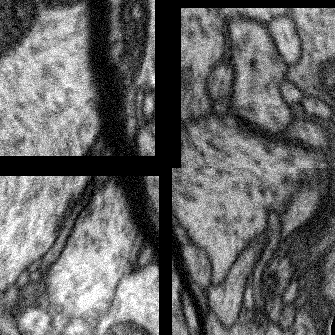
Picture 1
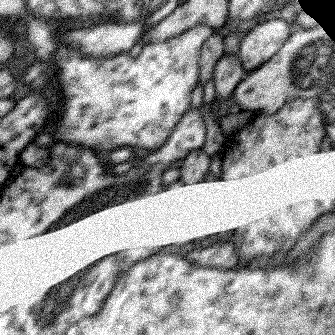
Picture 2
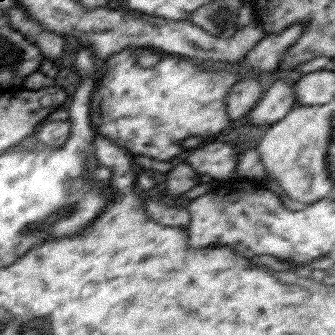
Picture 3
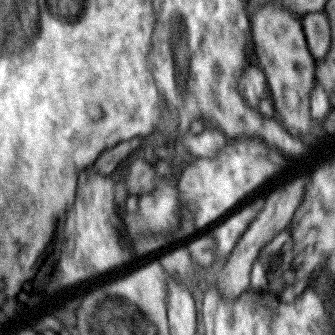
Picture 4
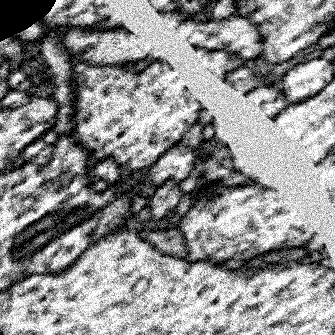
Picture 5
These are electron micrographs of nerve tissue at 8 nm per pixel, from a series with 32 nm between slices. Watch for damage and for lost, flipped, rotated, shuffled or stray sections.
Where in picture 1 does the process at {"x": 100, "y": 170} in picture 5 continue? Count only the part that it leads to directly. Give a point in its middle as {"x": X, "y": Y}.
{"x": 149, "y": 108}

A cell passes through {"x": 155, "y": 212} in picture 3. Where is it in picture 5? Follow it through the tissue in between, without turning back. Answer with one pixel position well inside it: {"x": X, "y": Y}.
{"x": 168, "y": 241}

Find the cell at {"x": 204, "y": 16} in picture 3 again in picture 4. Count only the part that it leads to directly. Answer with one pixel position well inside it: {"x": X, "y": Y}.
{"x": 277, "y": 256}

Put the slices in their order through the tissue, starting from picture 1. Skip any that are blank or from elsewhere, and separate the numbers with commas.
1, 2, 5, 4, 3

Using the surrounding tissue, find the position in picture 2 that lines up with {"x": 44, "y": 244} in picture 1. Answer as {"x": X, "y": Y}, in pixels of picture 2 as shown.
{"x": 330, "y": 244}

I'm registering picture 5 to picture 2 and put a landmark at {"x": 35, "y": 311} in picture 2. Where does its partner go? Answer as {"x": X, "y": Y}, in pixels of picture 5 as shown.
{"x": 12, "y": 236}

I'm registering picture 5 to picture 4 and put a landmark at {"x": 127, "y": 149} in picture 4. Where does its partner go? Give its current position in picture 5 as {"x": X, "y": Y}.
{"x": 153, "y": 234}

